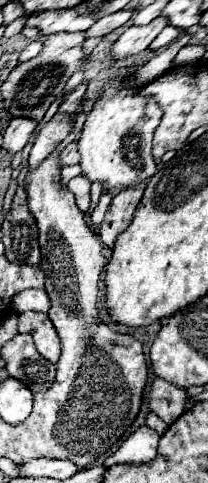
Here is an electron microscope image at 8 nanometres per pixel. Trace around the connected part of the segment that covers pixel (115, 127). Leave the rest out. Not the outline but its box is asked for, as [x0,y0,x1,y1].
[79,70,161,192]

